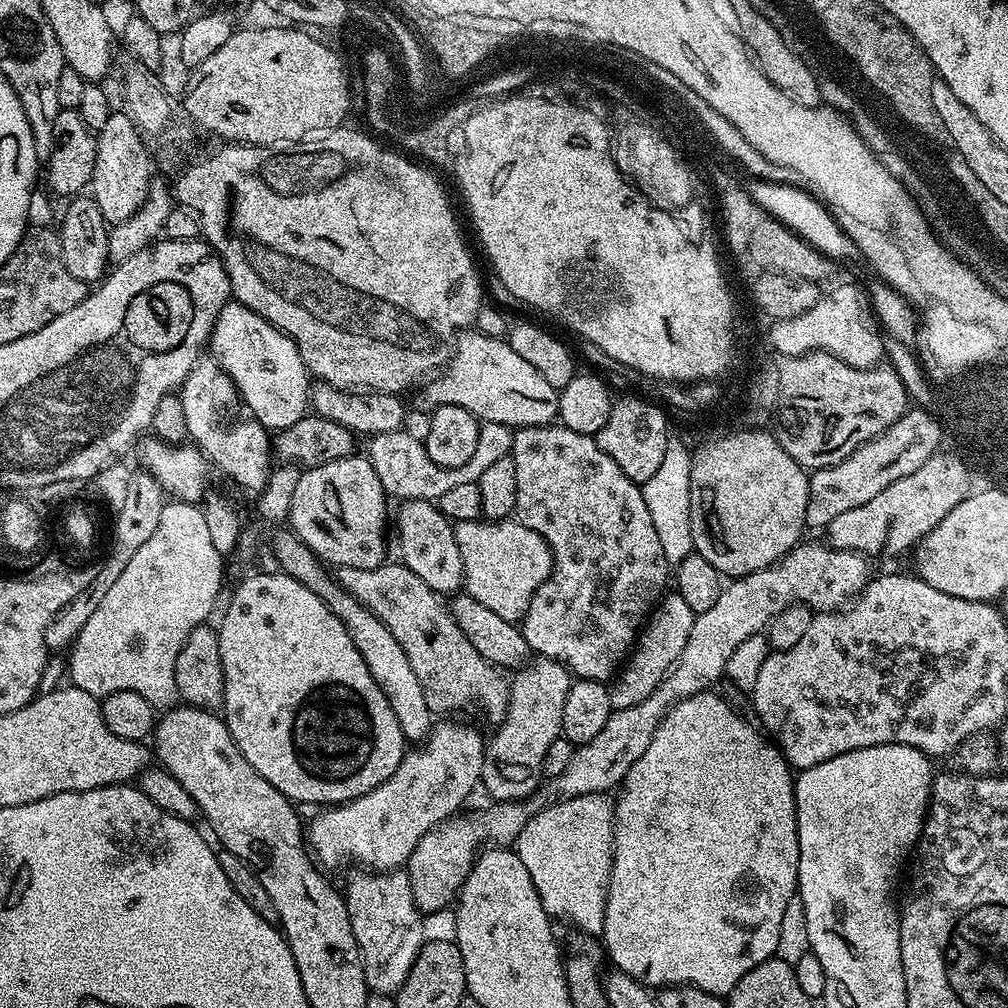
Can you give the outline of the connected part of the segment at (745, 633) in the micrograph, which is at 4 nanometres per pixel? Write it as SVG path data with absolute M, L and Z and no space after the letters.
M802 542L772 566L764 568L762 571L756 571L754 574L731 579L721 589L718 602L714 602L714 606L710 606L710 610L699 613L693 619L688 641L682 650L680 659L676 661L672 671L665 676L663 682L642 702L625 708L613 708L610 718L606 718L606 726L602 726L597 737L590 742L579 745L573 751L570 763L566 765L566 770L562 770L562 774L551 777L549 784L552 785L548 788L549 794L552 795L552 798L559 797L562 800L569 800L586 794L594 794L595 796L608 794L611 793L611 788L612 791L619 789L630 770L630 766L634 766L634 762L638 762L638 758L642 758L642 754L646 754L646 746L650 746L650 738L654 738L658 726L664 720L664 715L678 701L716 686L712 684L722 680L730 656L738 646L741 646L751 636L763 633L768 625L776 619L777 614L785 612L792 604L802 603L805 608L811 608L816 614L834 612L845 607L855 599L856 595L859 595L861 589L868 583L870 579L868 564L869 561L857 552L842 551L822 542L821 544Z

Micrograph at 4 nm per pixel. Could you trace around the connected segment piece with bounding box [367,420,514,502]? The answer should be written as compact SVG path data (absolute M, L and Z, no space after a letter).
M483 421L480 425L480 437L478 446L463 466L438 466L434 458L424 448L424 441L419 435L411 436L408 430L377 434L367 441L368 460L372 463L372 472L376 480L392 496L397 496L397 501L406 500L430 500L439 501L443 494L454 486L467 483L479 484L483 472L494 466L501 458L511 456L514 446L514 429L502 422Z

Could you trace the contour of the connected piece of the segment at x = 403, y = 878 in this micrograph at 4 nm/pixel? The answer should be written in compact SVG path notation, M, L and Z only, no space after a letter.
M394 870L381 876L364 875L368 876L354 878L348 888L345 887L347 913L350 914L351 929L354 930L369 991L392 996L404 987L426 943L425 917L416 906L407 871Z

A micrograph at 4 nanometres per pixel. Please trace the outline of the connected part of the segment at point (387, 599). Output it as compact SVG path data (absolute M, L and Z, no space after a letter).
M403 562L395 563L377 563L371 568L336 568L334 577L398 638L402 650L406 650L406 658L410 658L414 675L422 682L426 706L434 714L476 711L488 720L503 721L508 715L509 677L474 650L470 638L452 617L449 605L440 601L443 599L437 592Z

